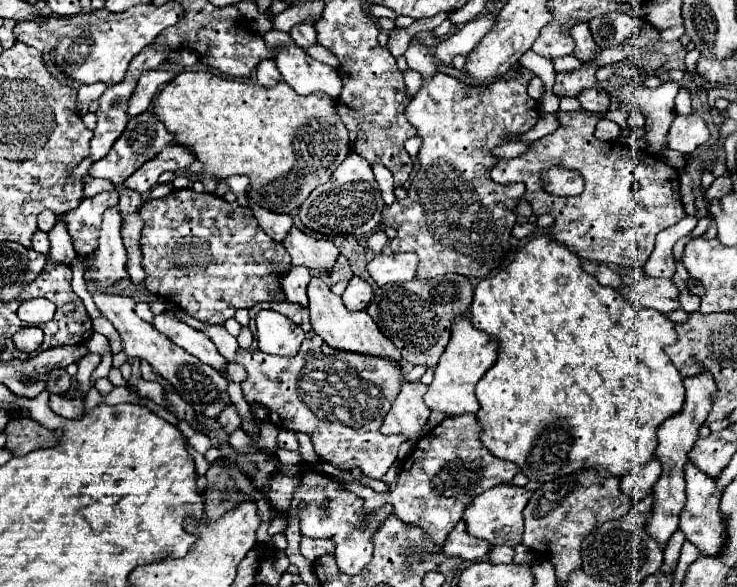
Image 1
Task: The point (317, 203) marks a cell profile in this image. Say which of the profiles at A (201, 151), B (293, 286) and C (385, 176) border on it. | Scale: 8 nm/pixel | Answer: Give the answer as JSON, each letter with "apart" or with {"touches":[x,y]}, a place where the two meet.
{"A":{"touches":[323,183]},"B":"apart","C":{"touches":[377,184]}}

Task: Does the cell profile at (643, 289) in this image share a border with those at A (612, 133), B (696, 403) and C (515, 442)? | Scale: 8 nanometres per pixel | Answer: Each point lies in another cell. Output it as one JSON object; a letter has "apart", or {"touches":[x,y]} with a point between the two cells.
{"A":"apart","B":"apart","C":{"touches":[642,306]}}

